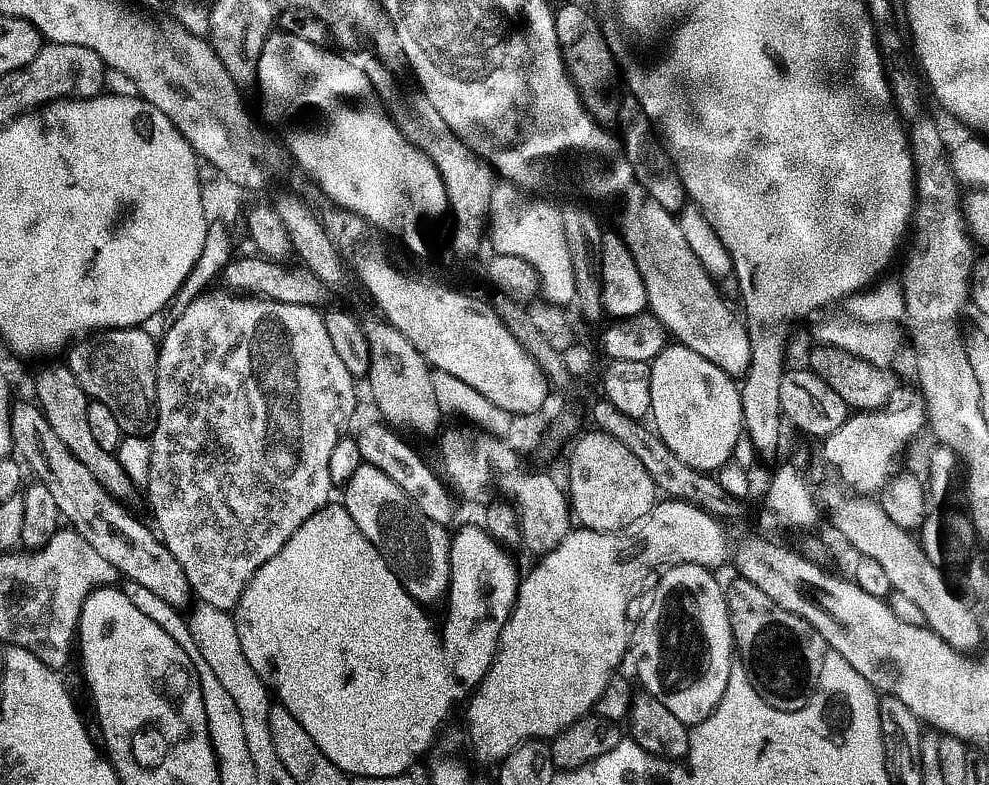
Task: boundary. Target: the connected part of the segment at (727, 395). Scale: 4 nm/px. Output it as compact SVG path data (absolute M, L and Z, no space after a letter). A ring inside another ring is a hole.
M679 342L667 345L651 363L651 419L654 428L669 450L693 469L714 474L725 468L731 460L740 438L744 436L744 407L741 402L741 387L721 367L715 366L709 359L696 354ZM670 428L682 428L684 434L670 434Z

